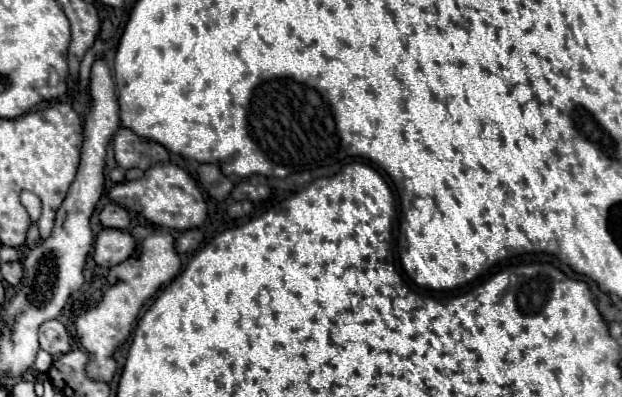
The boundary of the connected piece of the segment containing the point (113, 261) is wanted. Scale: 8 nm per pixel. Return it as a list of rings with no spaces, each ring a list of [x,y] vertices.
[[[102,229],[94,241],[92,259],[98,267],[114,267],[134,253],[136,241],[130,233],[120,229]]]

